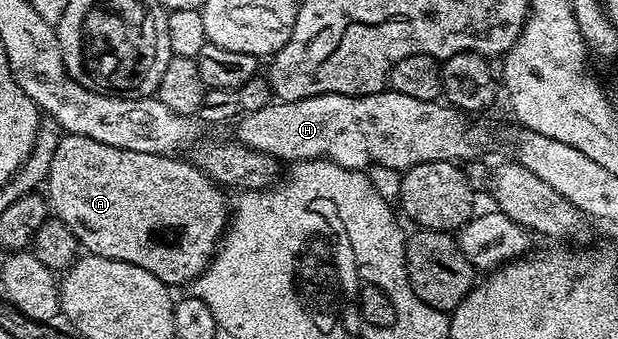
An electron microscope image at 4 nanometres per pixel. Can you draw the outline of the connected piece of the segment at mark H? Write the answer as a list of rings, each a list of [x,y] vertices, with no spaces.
[[[385,88],[379,94],[367,94],[351,98],[348,94],[323,94],[293,102],[273,101],[272,105],[253,114],[244,114],[235,123],[235,141],[249,146],[259,154],[269,154],[285,163],[304,162],[307,158],[327,158],[342,168],[367,171],[368,167],[385,166],[398,171],[427,162],[463,163],[470,158],[488,156],[494,144],[491,132],[478,122],[471,122],[467,113],[455,106],[437,100],[414,100],[414,96],[402,96],[397,90]]]

